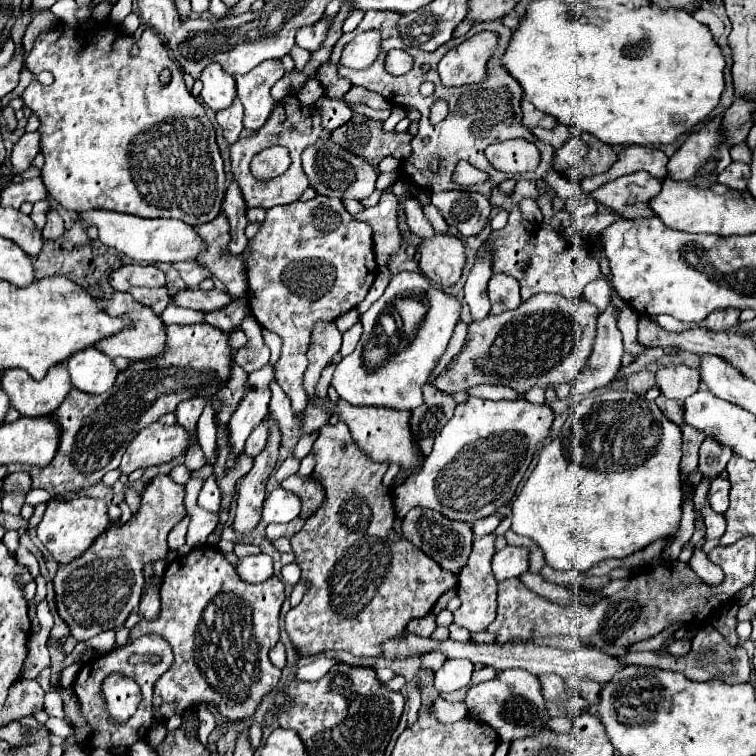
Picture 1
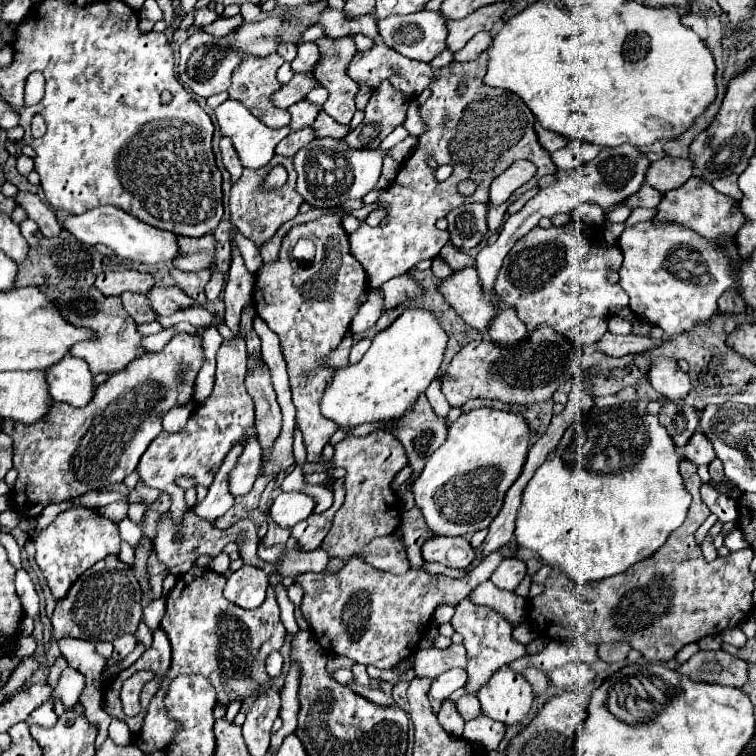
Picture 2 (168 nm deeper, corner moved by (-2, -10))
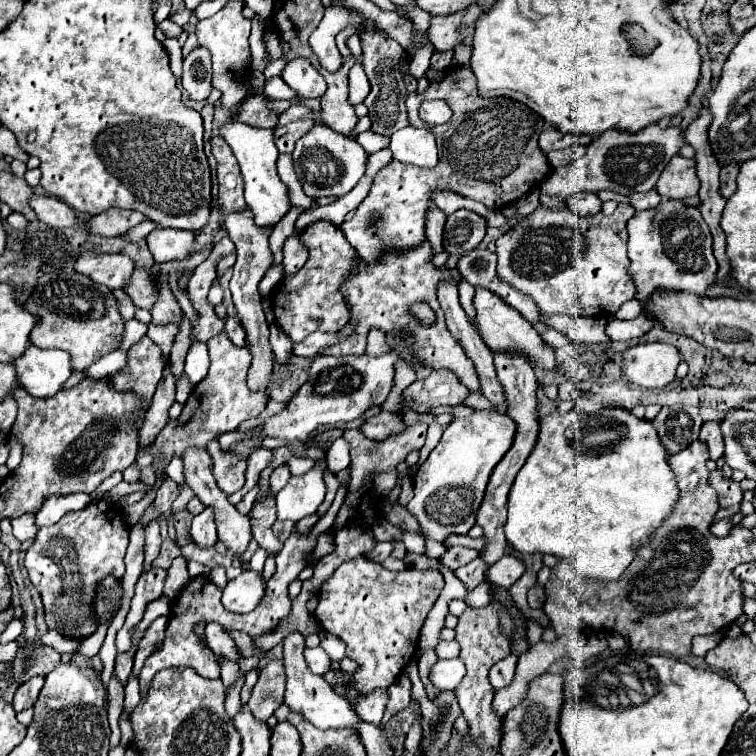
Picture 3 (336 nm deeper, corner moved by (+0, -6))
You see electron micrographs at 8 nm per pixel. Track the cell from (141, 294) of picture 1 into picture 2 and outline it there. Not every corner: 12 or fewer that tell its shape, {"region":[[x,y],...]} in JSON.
{"region":[[124,292],[124,310],[138,322],[154,322],[150,300]]}

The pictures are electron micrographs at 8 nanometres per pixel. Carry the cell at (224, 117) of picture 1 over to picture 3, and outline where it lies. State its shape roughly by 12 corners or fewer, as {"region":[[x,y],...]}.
{"region":[[212,138],[222,216],[244,210],[244,180],[232,148]]}

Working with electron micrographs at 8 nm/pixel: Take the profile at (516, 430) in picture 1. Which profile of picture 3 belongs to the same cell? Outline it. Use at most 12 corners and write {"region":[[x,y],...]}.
{"region":[[454,418],[414,476],[424,538],[468,534],[516,424]]}

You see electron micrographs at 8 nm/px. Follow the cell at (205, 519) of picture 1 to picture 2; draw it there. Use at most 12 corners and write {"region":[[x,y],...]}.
{"region":[[224,340],[208,402],[160,432],[136,472],[188,510],[176,478],[208,488],[254,422],[246,342]]}

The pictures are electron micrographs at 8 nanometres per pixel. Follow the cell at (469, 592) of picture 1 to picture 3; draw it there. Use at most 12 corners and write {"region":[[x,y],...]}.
{"region":[[500,604],[466,608],[456,626],[466,676],[456,698],[478,750],[498,748],[488,670],[510,654]]}

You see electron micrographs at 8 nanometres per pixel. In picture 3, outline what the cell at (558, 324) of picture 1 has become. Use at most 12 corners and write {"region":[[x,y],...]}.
{"region":[[432,372],[404,390],[426,414],[460,404],[468,388],[450,372]]}

